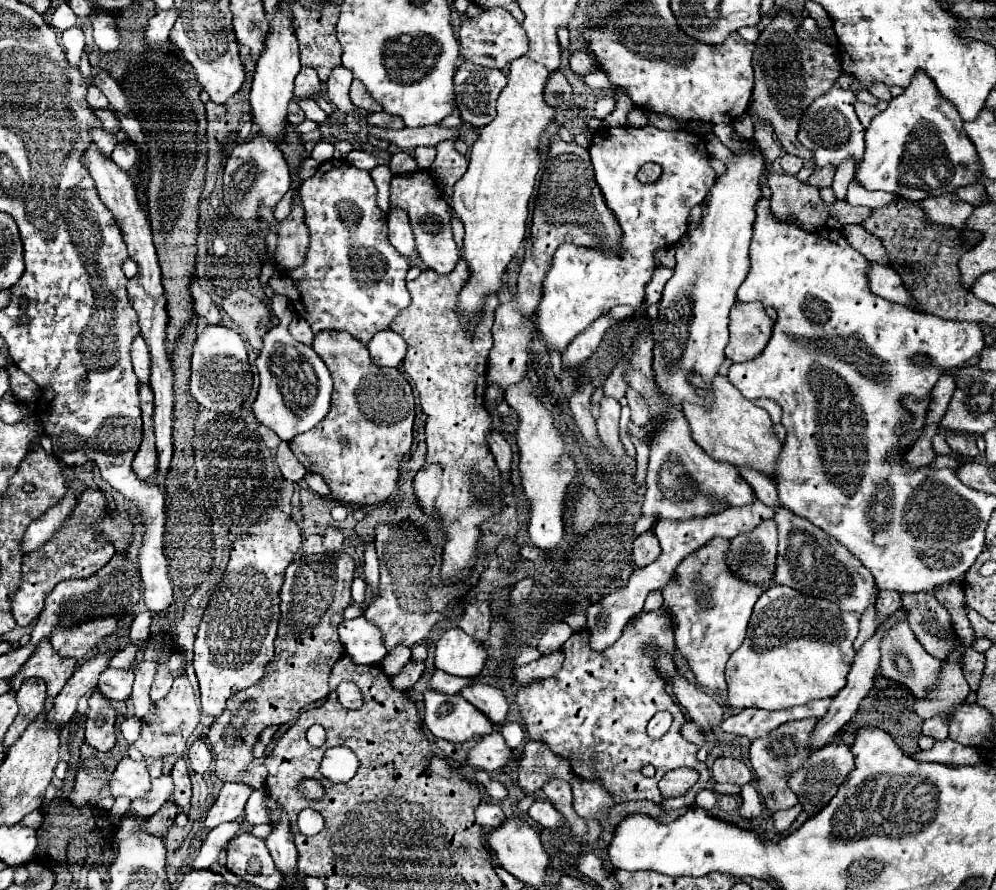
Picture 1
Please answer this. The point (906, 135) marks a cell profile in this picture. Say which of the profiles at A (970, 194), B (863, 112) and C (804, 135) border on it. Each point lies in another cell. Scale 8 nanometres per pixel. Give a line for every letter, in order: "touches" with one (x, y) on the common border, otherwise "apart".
A: touches (965, 185)
B: touches (871, 120)
C: touches (863, 149)

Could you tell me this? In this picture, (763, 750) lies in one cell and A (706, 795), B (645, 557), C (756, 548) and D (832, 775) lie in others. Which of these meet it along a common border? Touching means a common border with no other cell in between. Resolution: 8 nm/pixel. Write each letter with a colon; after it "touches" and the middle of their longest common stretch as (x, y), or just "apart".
A: apart
B: apart
C: apart
D: touches (793, 772)

